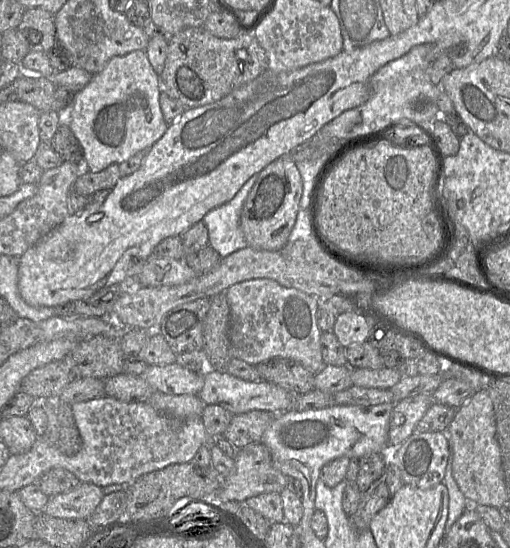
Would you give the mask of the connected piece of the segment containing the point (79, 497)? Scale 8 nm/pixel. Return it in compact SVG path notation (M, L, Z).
M80 483L68 492L51 496L43 512L55 518L87 520L104 496L101 487Z

